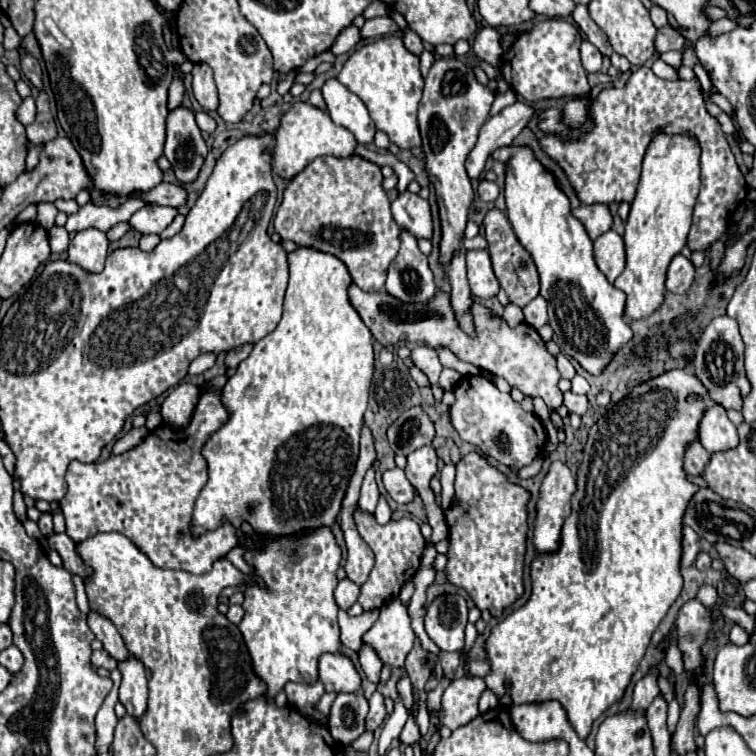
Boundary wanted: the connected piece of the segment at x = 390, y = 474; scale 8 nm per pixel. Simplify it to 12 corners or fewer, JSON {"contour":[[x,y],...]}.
{"contour":[[400,468],[382,474],[386,492],[400,504],[416,496]]}

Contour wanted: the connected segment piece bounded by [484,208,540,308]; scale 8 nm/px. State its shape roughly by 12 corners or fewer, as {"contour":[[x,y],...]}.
{"contour":[[488,210],[484,232],[492,268],[512,304],[540,292],[530,252],[506,214]]}

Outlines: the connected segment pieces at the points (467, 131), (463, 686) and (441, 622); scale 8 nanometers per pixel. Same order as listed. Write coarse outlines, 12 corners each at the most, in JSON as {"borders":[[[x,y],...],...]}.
{"borders":[[[438,58],[418,108],[444,268],[474,200],[464,160],[496,94]],[[463,676],[442,696],[440,724],[450,730],[480,714],[483,678]],[[436,598],[424,616],[430,640],[446,652],[464,646],[466,600]]]}

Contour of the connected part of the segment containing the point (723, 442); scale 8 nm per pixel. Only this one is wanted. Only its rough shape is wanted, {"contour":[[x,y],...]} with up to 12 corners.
{"contour":[[722,406],[706,410],[700,444],[708,452],[738,446],[736,426]]}

